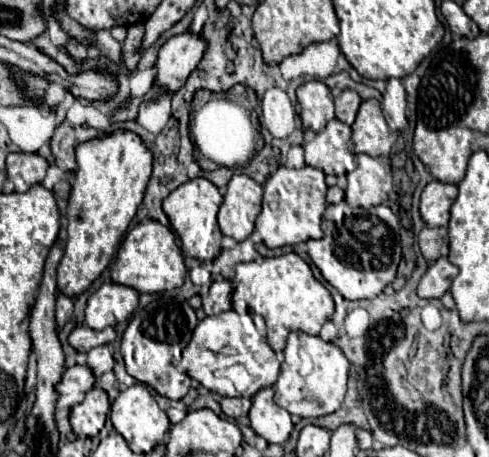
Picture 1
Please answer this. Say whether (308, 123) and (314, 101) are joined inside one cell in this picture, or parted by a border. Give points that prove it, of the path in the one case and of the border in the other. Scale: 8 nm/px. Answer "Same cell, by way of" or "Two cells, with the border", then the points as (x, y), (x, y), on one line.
Same cell, by way of (317, 115)

